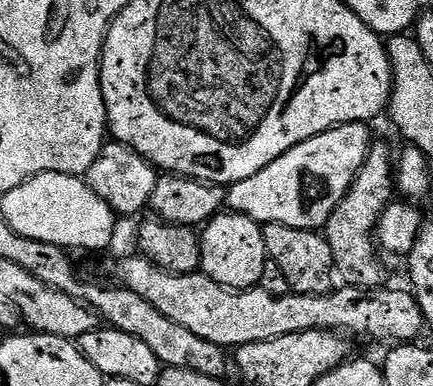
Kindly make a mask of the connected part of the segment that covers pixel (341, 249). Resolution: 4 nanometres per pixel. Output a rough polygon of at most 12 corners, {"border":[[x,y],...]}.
{"border":[[370,146],[323,228],[336,274],[377,289],[375,232],[394,199],[395,155]]}

